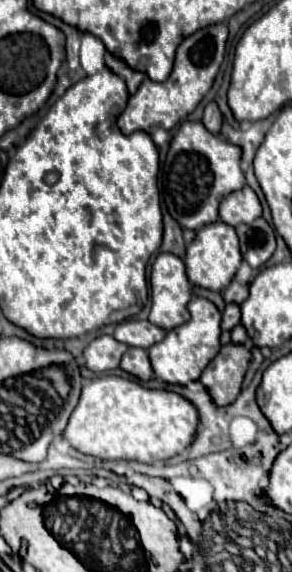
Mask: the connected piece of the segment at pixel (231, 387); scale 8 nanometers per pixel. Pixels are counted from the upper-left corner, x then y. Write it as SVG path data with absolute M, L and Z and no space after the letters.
M227 343L213 357L201 375L201 383L209 389L217 405L229 405L241 391L243 375L249 367L251 351L247 345Z

